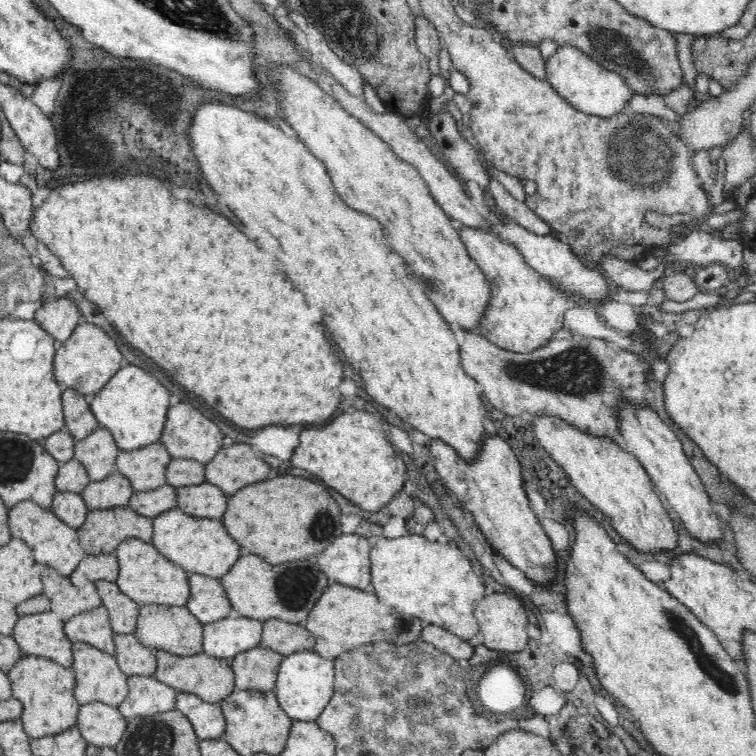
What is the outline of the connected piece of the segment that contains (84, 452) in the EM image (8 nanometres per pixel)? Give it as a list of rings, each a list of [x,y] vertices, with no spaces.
[[[101,427],[73,445],[74,459],[84,465],[91,481],[105,480],[117,472],[116,456],[120,451],[112,434]]]

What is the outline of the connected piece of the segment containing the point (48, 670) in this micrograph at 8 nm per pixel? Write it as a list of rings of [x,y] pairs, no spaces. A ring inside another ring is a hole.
[[[24,655],[7,672],[12,696],[21,702],[21,726],[31,739],[52,736],[76,725],[77,709],[81,704],[73,695],[76,679],[69,667],[52,659]]]

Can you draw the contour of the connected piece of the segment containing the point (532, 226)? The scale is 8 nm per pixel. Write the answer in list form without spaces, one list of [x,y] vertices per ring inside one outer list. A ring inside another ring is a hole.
[[[489,176],[488,191],[508,219],[514,220],[518,225],[534,234],[548,234],[548,228],[544,228],[544,220],[536,220],[536,216],[532,216],[532,212],[528,212],[528,208],[524,208],[524,202],[518,202],[505,190],[504,185],[492,176]]]

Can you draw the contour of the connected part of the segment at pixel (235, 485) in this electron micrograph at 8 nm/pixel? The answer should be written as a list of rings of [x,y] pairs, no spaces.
[[[237,440],[227,448],[220,448],[213,454],[212,460],[205,463],[205,478],[207,483],[220,487],[226,496],[230,497],[237,489],[255,484],[258,480],[266,480],[270,466],[258,457],[254,448],[250,448],[246,440]]]

